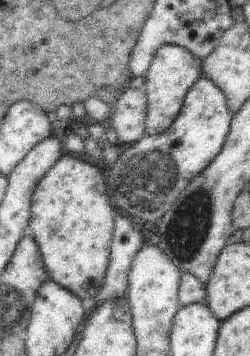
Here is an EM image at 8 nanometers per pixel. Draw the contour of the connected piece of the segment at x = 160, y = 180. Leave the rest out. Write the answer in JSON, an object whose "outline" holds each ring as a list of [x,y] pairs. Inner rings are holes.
{"outline":[[[208,78],[198,79],[186,93],[180,113],[168,131],[123,147],[118,160],[108,166],[106,185],[112,209],[144,222],[159,221],[178,195],[216,159],[228,137],[232,118],[220,89]]]}

